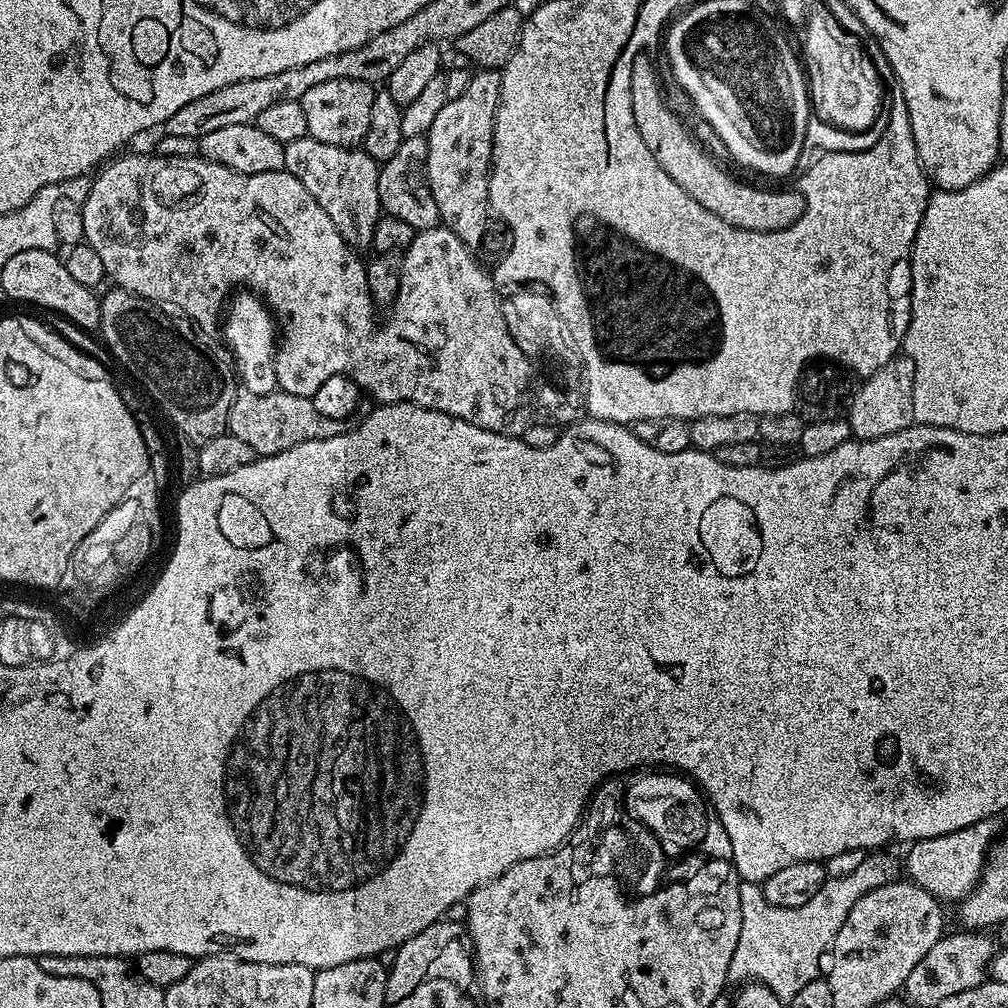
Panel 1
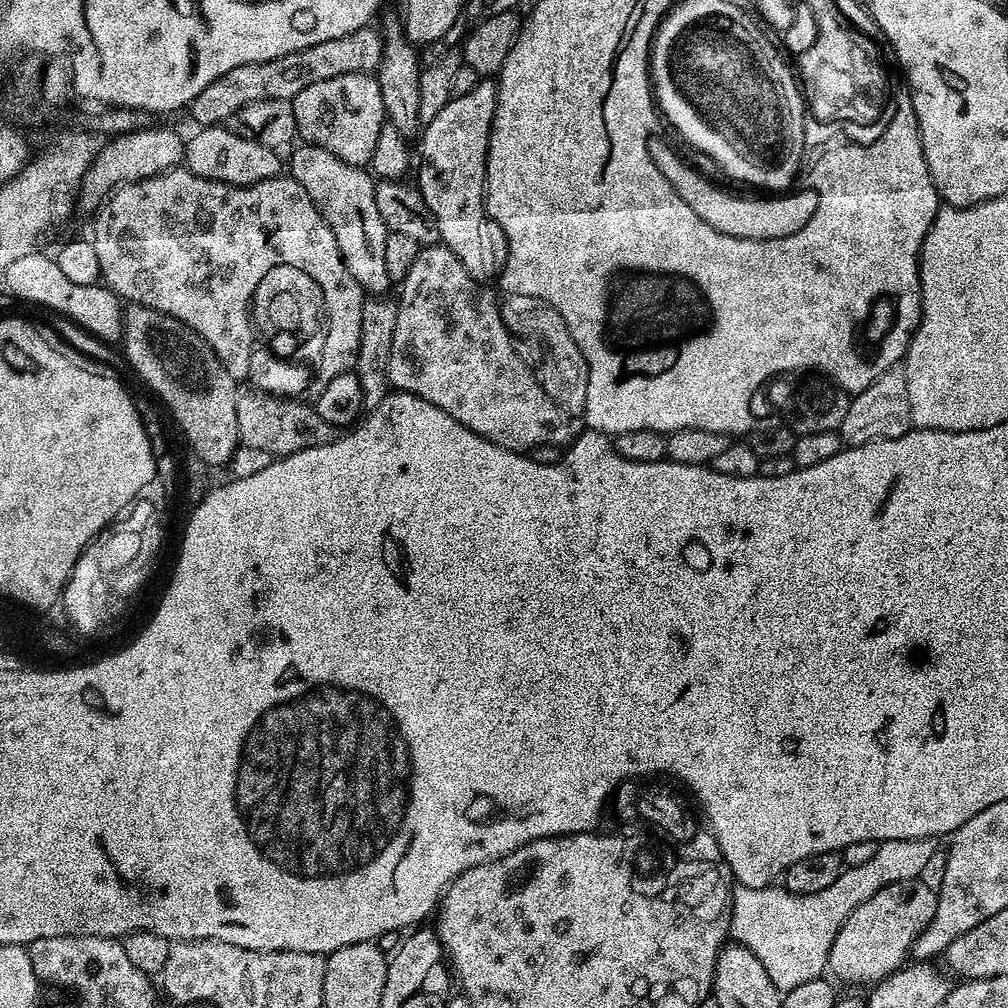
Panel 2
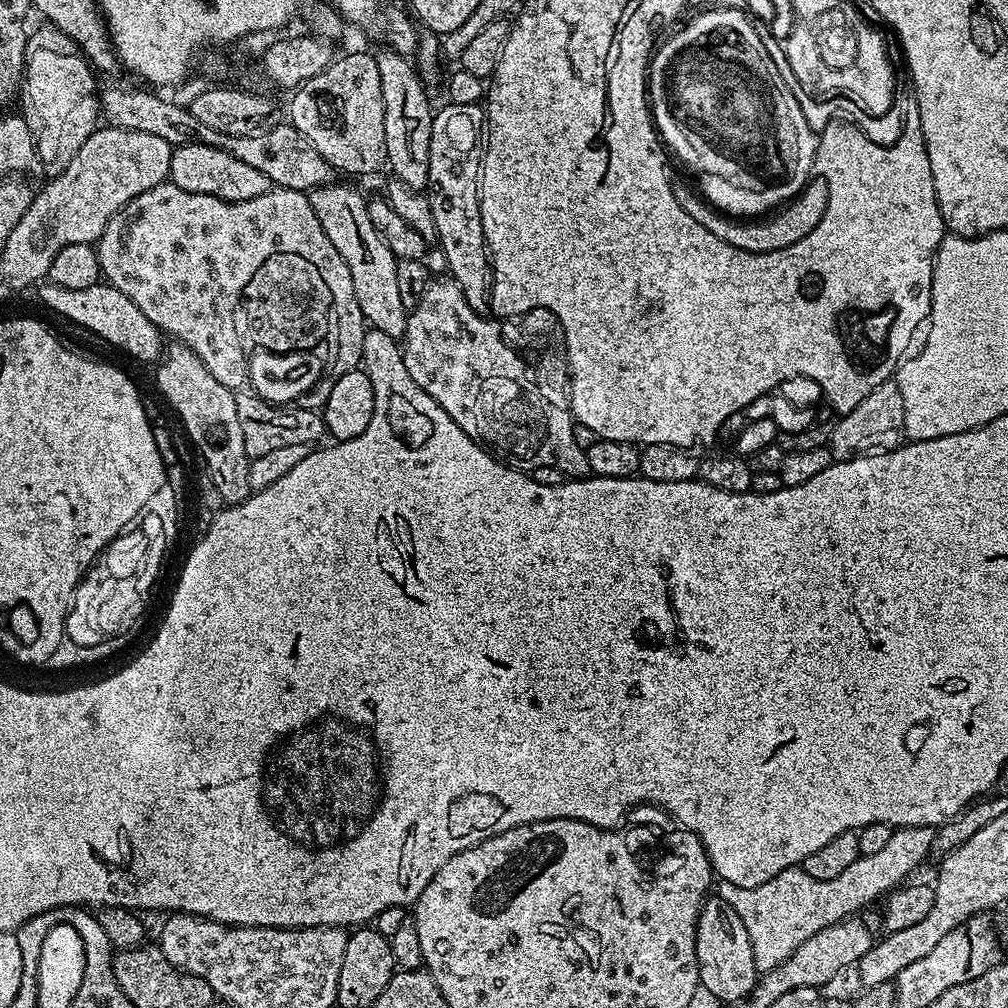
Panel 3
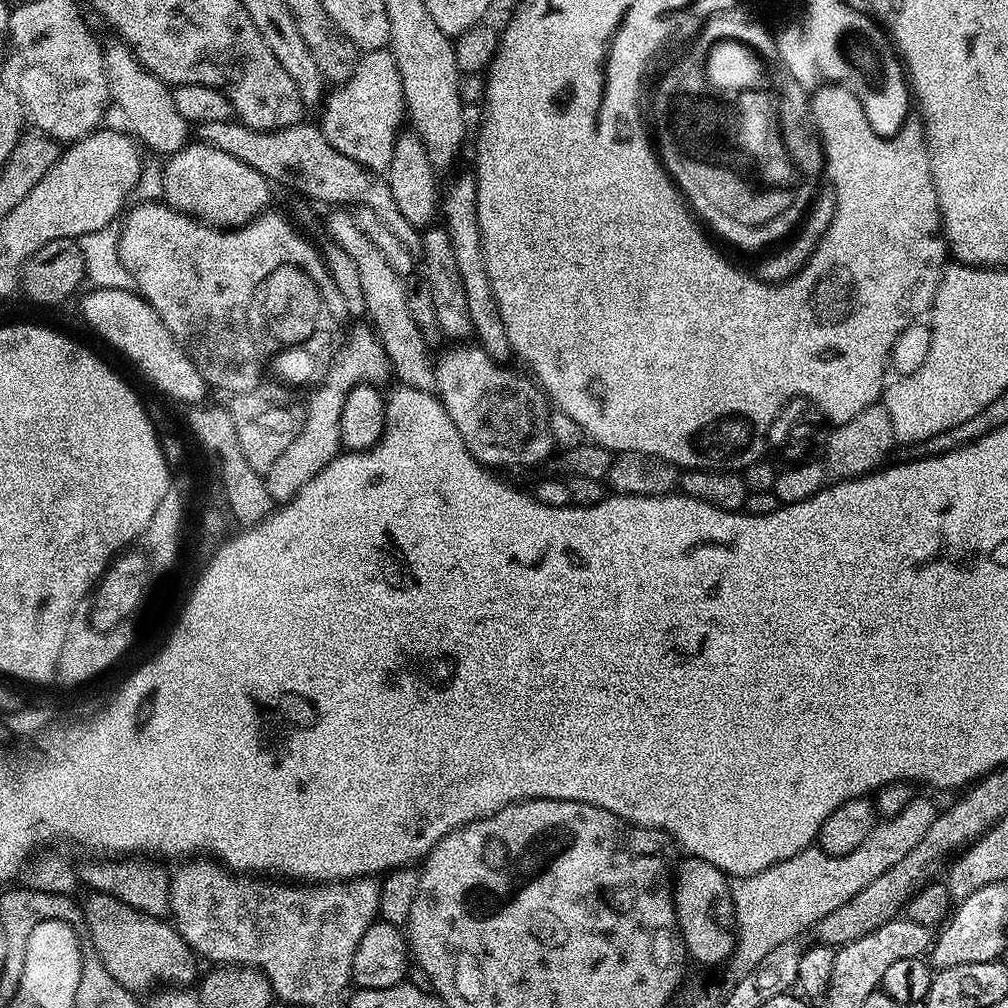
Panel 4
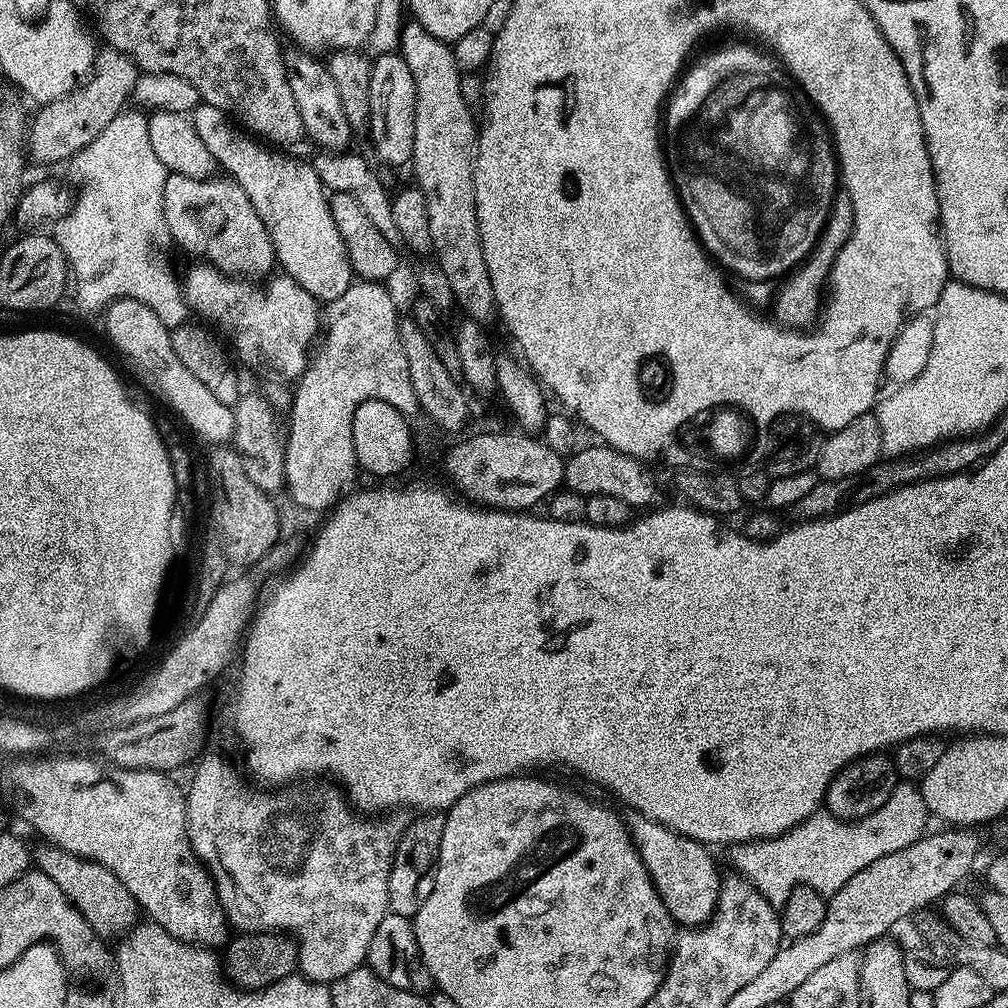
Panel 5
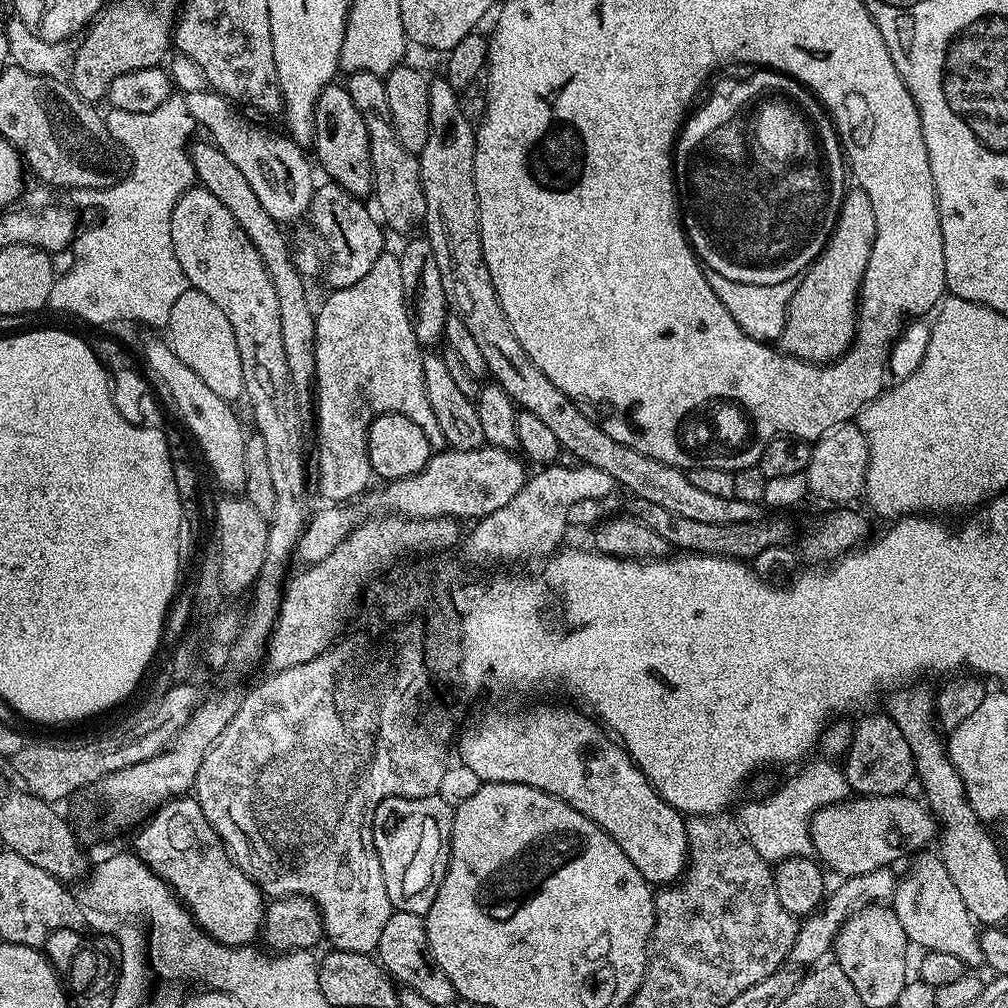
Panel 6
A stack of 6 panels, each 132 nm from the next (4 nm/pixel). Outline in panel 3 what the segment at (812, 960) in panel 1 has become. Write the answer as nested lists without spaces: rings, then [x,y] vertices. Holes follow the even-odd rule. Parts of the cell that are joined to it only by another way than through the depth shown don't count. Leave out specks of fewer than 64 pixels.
[[[897,828],[885,848],[875,854],[859,856],[843,874],[838,874],[838,878],[810,878],[803,867],[797,866],[782,870],[770,878],[770,882],[762,882],[762,886],[743,888],[721,883],[718,895],[721,900],[734,906],[734,914],[742,918],[746,934],[750,934],[757,973],[763,974],[786,962],[794,950],[798,950],[806,938],[814,938],[818,930],[826,930],[826,926],[834,926],[847,916],[857,915],[864,910],[860,908],[887,897],[889,892],[901,887],[911,877],[908,875],[928,855],[933,855],[935,846],[935,828]]]

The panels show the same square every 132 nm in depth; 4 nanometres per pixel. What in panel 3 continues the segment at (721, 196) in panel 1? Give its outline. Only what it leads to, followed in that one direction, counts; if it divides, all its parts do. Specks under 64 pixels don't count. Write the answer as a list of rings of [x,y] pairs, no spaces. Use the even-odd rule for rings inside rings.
[[[819,174],[813,175],[795,198],[763,218],[729,218],[713,208],[695,187],[692,188],[687,188],[680,182],[673,183],[672,189],[674,198],[678,198],[678,206],[682,206],[682,210],[686,210],[686,214],[694,218],[698,226],[709,232],[713,240],[721,240],[750,254],[766,254],[772,250],[794,246],[794,242],[806,238],[806,234],[810,234],[810,230],[814,230],[814,226],[822,222],[822,214],[826,214],[826,206],[830,202],[828,183],[826,178],[822,178]]]

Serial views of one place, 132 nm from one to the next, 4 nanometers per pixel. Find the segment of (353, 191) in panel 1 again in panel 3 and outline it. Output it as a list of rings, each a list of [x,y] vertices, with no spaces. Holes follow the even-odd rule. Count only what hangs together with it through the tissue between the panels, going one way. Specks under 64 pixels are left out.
[[[333,182],[323,184],[321,188],[313,188],[308,193],[308,201],[310,206],[314,206],[314,214],[318,214],[318,222],[322,222],[322,230],[326,230],[326,238],[330,238],[334,250],[342,254],[342,262],[346,262],[350,270],[354,294],[365,321],[371,327],[382,330],[382,334],[403,337],[410,310],[402,302],[402,294],[398,290],[396,255],[390,246],[386,246],[378,230],[374,230],[366,196],[348,184]]]

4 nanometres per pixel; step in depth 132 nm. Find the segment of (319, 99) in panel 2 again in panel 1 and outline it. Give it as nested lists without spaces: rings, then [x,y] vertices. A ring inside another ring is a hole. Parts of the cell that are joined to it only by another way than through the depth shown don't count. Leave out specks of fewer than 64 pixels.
[[[338,80],[312,86],[299,100],[306,113],[308,136],[330,146],[355,148],[363,145],[366,130],[370,130],[370,106],[376,94],[377,89],[366,81]]]

